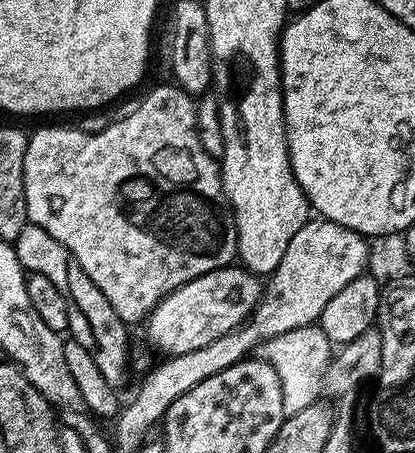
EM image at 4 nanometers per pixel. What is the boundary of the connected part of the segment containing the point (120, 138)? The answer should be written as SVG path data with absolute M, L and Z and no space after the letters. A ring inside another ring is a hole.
M177 85L171 87L155 87L124 119L103 127L100 131L78 131L75 127L43 127L40 131L31 131L25 149L25 205L27 218L45 233L50 233L73 253L73 257L89 273L89 281L105 293L105 301L113 305L113 313L121 317L124 323L142 324L151 311L169 293L176 291L181 285L209 273L213 269L230 267L237 259L237 229L235 215L223 192L223 173L220 164L205 149L201 149L201 141L197 137L197 121L195 120L196 100Z

